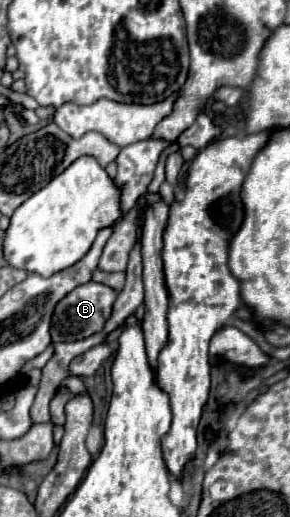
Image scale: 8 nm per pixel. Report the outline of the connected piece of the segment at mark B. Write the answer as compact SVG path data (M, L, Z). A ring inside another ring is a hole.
M90 281L84 283L80 287L76 287L72 293L68 293L56 307L54 315L52 315L52 341L78 341L78 339L86 339L94 333L100 333L106 325L106 321L112 315L112 305L116 301L118 293L102 283Z

